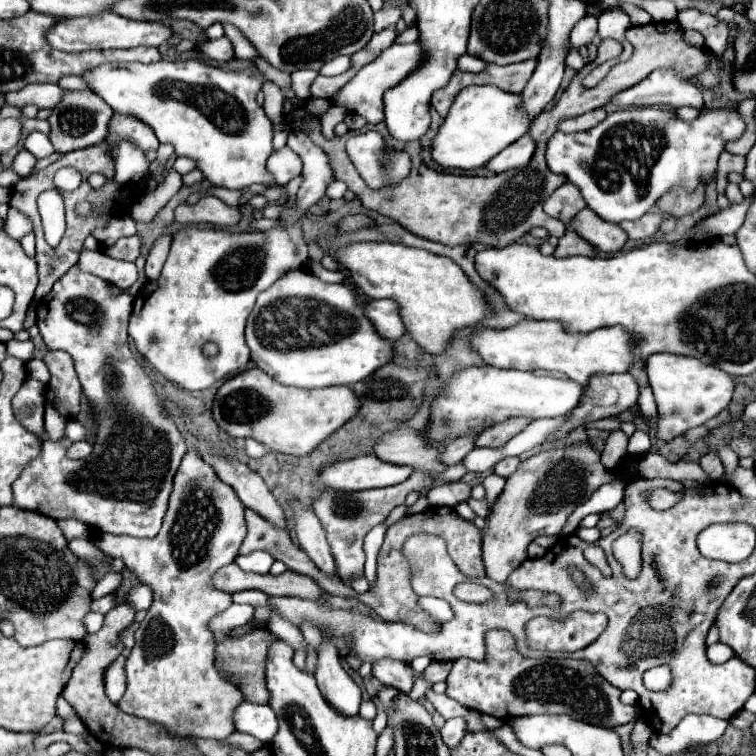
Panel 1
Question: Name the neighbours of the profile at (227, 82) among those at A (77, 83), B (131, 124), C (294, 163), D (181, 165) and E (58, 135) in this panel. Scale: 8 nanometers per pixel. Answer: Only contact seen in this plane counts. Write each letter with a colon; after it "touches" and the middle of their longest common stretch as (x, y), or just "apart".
A: touches (86, 82)
B: touches (143, 122)
C: touches (267, 169)
D: touches (191, 158)
E: touches (103, 99)

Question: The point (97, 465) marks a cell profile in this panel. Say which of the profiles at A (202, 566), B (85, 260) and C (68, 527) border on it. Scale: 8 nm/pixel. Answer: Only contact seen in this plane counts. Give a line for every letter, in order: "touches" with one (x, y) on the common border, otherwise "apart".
A: touches (163, 517)
B: touches (92, 274)
C: touches (80, 521)

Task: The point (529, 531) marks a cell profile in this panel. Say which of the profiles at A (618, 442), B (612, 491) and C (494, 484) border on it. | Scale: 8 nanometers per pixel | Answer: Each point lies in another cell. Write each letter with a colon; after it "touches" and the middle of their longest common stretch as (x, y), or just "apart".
A: touches (603, 464)
B: touches (566, 522)
C: touches (498, 496)

